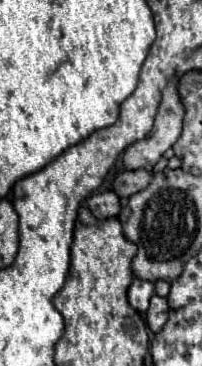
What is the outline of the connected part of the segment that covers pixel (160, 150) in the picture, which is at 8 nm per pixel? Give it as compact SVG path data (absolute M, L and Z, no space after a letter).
M173 76L163 90L163 100L155 118L153 130L147 134L143 142L131 144L125 154L123 154L123 164L127 170L153 170L149 166L155 166L157 160L169 150L177 138L181 136L181 126L183 126L183 116L185 116L185 106L181 102L181 96L177 92L177 76Z

